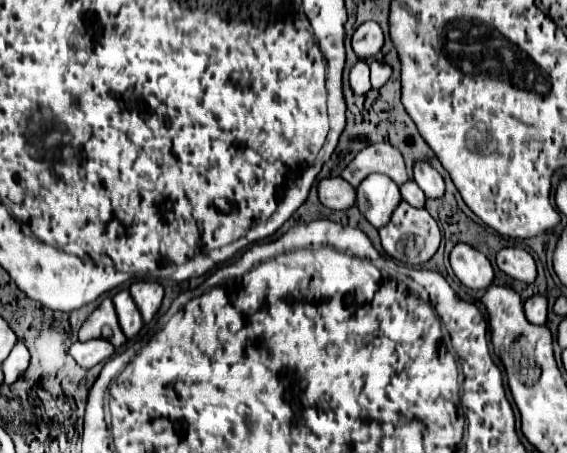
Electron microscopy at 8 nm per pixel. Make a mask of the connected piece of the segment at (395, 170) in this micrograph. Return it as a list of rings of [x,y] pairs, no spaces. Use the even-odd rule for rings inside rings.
[[[372,143],[360,151],[354,161],[342,171],[342,177],[358,187],[368,175],[386,173],[394,183],[404,185],[408,181],[408,171],[398,149],[388,143]]]

